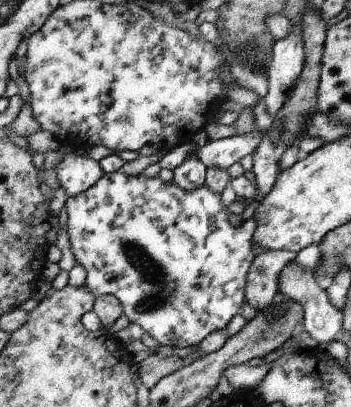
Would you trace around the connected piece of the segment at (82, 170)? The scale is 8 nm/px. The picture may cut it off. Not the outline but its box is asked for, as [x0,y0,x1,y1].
[54,149,103,197]

